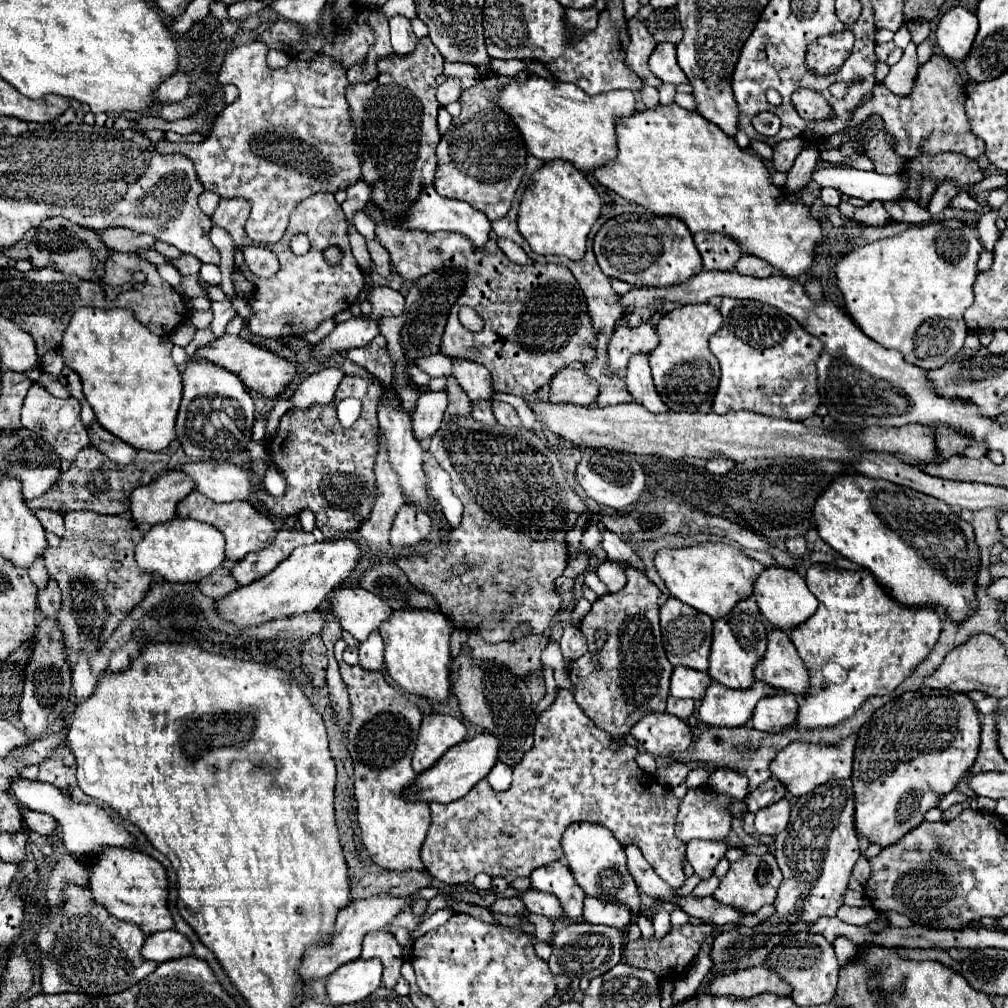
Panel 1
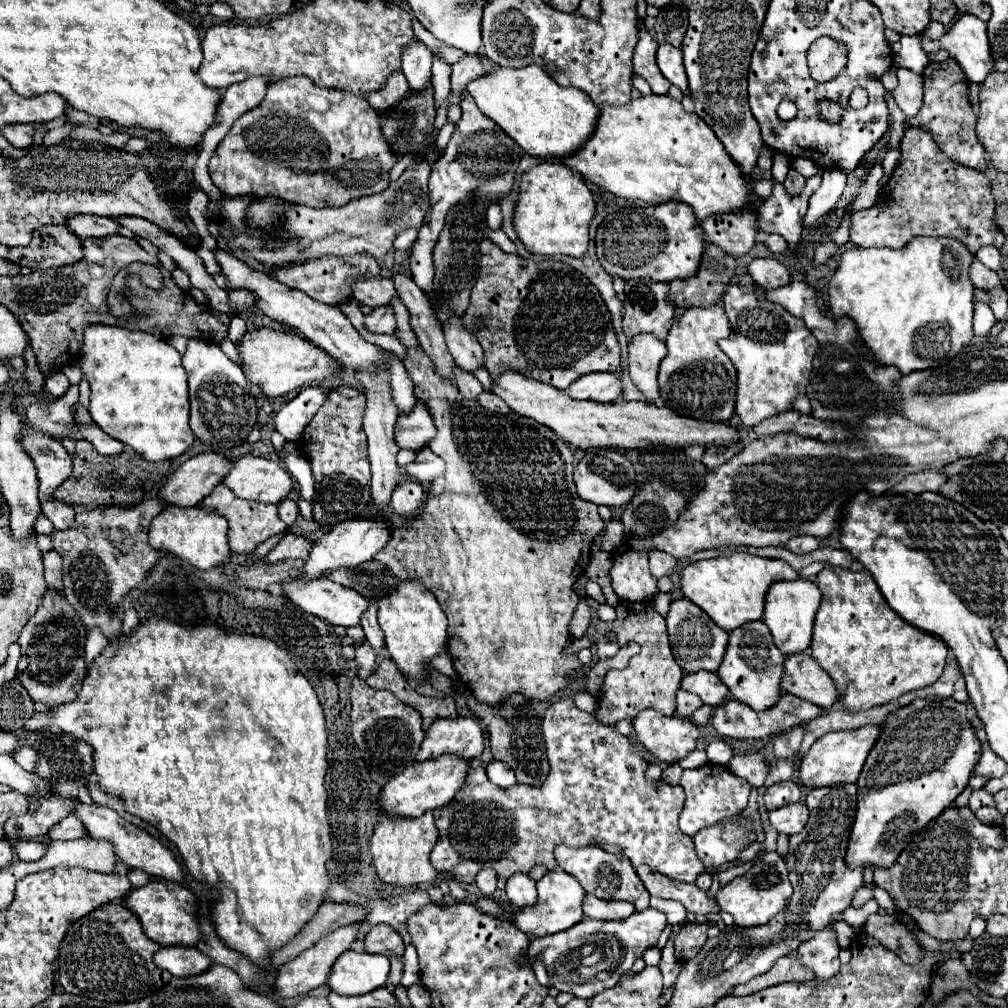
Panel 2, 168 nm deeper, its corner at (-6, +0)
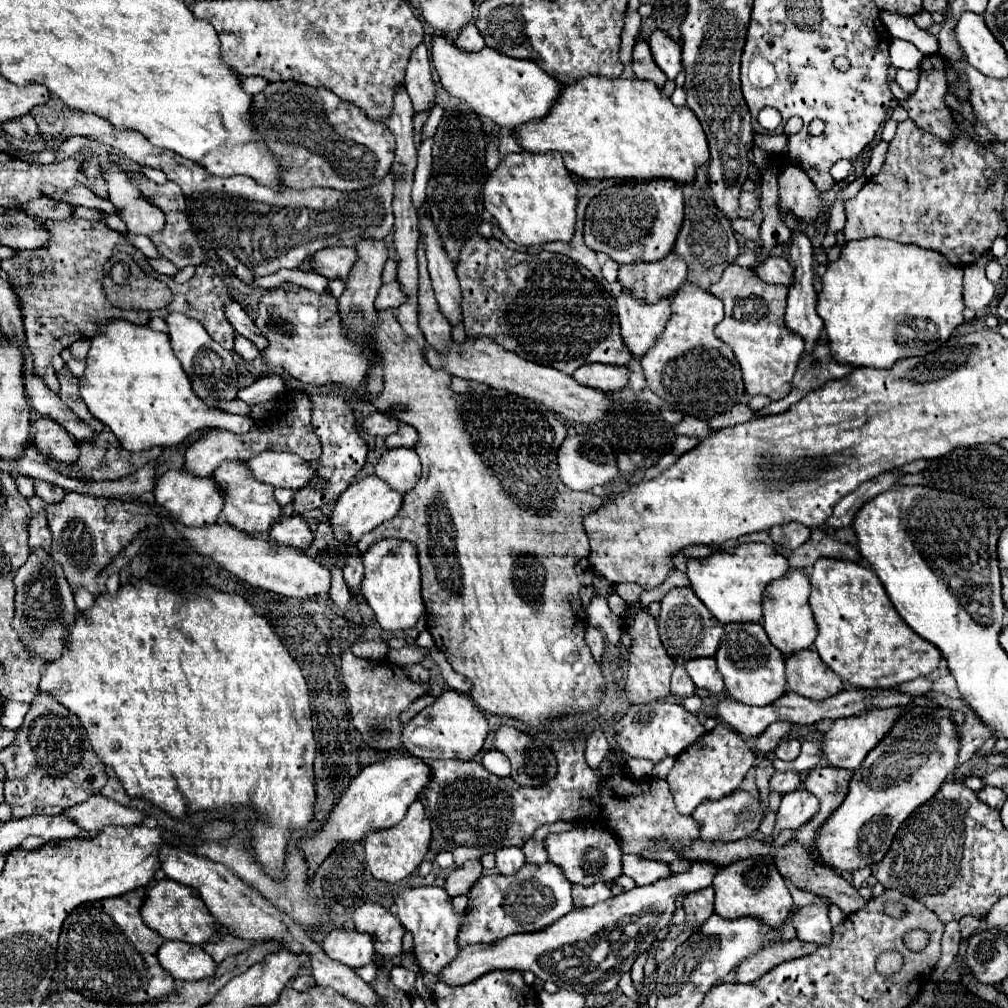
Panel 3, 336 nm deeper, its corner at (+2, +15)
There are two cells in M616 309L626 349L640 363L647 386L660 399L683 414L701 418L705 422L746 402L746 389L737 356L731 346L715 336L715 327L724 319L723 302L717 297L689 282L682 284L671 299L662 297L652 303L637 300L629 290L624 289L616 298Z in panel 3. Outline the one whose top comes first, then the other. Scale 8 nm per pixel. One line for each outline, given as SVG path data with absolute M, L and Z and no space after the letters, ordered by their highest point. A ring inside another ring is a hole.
M686 282L672 296L670 306L672 314L665 329L639 361L649 389L676 410L705 422L745 403L746 389L737 356L714 332L724 319L723 302Z
M627 289L616 298L622 340L638 362L656 344L671 318L670 300L662 297L657 302L642 302Z

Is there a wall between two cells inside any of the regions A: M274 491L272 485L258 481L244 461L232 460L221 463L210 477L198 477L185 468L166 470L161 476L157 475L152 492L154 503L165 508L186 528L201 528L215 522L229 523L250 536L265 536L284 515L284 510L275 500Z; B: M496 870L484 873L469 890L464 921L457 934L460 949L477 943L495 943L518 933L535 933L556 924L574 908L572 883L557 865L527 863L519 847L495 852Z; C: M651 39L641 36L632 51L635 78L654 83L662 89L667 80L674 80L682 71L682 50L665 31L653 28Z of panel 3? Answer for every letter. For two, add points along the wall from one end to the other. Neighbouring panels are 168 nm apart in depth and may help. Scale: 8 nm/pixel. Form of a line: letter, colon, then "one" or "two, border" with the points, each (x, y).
A: two, border (211, 476), (216, 480), (223, 494), (223, 505), (216, 518), (217, 521)
B: two, border (526, 862), (511, 875), (500, 874), (495, 871)
C: two, border (647, 39), (649, 52), (654, 62), (668, 79)

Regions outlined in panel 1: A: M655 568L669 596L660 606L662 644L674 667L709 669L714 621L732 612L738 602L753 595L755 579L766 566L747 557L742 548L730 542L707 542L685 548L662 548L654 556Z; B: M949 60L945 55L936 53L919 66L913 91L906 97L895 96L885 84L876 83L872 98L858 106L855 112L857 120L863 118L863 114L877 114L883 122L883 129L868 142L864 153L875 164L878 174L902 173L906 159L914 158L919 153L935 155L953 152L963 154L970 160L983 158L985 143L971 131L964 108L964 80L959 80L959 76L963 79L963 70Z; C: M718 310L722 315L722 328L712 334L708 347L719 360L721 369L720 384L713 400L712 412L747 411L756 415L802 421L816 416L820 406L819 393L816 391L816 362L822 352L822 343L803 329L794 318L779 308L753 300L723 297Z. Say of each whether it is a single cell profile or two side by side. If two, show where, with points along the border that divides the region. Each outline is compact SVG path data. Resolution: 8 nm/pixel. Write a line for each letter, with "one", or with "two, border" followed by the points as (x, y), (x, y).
A: two, border (669, 596), (680, 599), (706, 613), (714, 620)
B: two, border (883, 128), (890, 138), (892, 149), (905, 159)
C: one

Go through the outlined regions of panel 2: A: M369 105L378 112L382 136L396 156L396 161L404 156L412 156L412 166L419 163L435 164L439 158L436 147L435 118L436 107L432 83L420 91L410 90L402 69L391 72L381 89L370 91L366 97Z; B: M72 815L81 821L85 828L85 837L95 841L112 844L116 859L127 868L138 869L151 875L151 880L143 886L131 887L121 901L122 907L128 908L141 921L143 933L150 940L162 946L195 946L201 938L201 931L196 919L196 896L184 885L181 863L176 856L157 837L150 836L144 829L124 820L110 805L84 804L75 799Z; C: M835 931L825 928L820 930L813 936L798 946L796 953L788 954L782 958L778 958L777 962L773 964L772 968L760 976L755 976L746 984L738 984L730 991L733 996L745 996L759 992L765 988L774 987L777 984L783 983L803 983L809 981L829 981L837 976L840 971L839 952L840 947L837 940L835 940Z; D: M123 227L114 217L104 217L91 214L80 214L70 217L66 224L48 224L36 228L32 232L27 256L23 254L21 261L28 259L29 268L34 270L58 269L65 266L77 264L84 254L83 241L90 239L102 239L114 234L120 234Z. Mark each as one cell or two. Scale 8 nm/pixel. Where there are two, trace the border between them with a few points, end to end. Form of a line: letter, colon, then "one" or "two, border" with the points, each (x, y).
A: two, border (409, 88), (395, 104), (384, 111), (378, 112)
B: two, border (151, 877), (163, 877), (183, 883)
C: two, border (795, 954), (795, 957), (812, 972), (812, 980)
D: two, border (66, 224), (70, 230), (83, 240)

